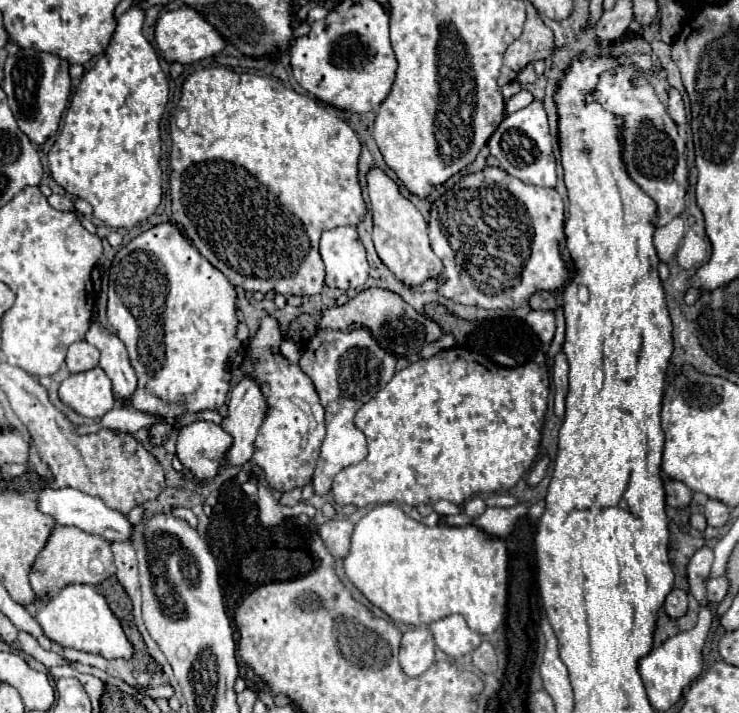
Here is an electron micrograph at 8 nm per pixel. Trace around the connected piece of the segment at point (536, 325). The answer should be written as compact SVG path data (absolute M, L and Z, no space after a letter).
M531 310L525 322L533 328L533 332L541 338L541 342L549 344L555 334L555 314L551 310Z

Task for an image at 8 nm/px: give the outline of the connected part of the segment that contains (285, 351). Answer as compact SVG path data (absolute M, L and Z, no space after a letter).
M285 340L285 342L281 344L281 354L283 354L287 360L291 360L293 364L299 364L299 360L301 360L301 348L299 348L295 342L291 342L291 340Z

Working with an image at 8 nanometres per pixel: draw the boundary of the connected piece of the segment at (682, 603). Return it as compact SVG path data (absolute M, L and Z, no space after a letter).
M671 590L671 594L665 598L665 612L675 620L681 618L687 612L687 592L685 590Z

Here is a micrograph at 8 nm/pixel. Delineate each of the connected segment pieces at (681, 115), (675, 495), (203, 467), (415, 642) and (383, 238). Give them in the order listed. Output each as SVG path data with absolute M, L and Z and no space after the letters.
M669 88L667 112L669 112L669 116L671 116L677 124L685 124L685 106L683 106L681 94L679 94L675 88Z
M663 474L663 488L665 488L667 506L673 506L673 508L681 510L681 508L687 508L693 500L693 490L691 488L687 488L683 482L669 480L665 474Z
M193 422L189 426L183 426L179 430L179 438L177 438L177 456L183 462L185 468L189 468L197 480L211 480L219 474L219 470L223 468L223 460L225 460L225 452L231 448L233 438L215 422Z
M415 628L403 634L399 662L407 676L415 676L415 664L435 662L435 642L427 628Z
M373 168L367 174L367 188L373 210L373 242L381 262L397 280L401 280L409 288L419 288L425 280L439 276L443 272L443 264L433 254L427 236L427 222L411 204L411 200L407 200L401 194L399 186L379 168Z

